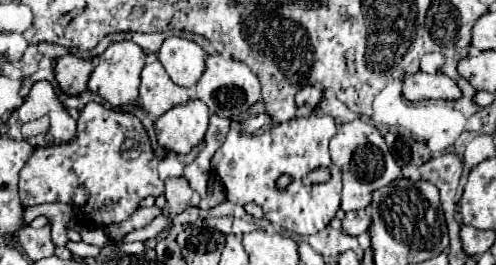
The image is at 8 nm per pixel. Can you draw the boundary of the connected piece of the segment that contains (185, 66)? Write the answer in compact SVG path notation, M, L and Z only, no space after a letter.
M169 37L163 41L157 59L169 73L171 81L181 87L191 87L205 71L207 53L193 41L183 37Z

